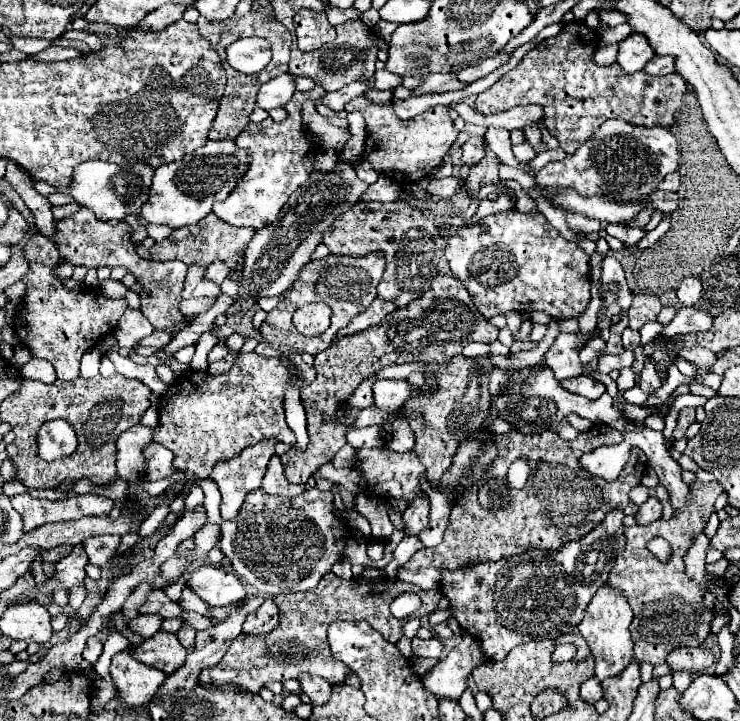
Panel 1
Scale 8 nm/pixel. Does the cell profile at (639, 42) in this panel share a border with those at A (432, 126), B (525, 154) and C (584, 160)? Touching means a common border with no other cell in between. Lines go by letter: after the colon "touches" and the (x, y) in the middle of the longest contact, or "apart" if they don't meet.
A: apart
B: apart
C: apart

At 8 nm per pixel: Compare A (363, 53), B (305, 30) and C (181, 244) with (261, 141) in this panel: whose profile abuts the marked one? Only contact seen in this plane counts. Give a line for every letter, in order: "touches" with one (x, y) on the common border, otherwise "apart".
A: touches (321, 87)
B: apart
C: touches (230, 223)

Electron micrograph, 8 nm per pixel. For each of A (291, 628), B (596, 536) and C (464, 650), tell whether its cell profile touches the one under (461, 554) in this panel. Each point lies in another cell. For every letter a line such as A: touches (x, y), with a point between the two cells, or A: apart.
A: touches (415, 584)
B: touches (555, 549)
C: apart

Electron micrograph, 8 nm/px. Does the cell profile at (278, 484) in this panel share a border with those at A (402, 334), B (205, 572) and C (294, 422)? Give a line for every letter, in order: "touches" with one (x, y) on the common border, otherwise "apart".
A: touches (286, 476)
B: apart
C: apart

